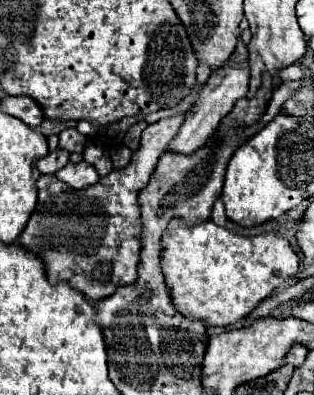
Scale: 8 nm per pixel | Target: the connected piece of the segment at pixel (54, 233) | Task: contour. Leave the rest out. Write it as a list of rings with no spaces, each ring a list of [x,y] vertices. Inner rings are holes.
[[[172,116],[150,124],[142,132],[140,148],[132,154],[130,164],[126,168],[112,170],[94,186],[76,190],[52,174],[38,178],[38,204],[20,234],[18,244],[44,262],[50,284],[66,282],[74,290],[82,292],[90,302],[98,302],[112,296],[118,286],[136,282],[136,268],[142,248],[138,192],[144,184],[148,184],[156,160],[176,136],[180,124],[182,116]]]

